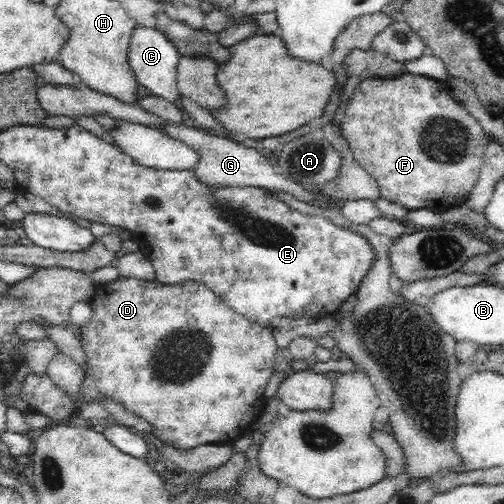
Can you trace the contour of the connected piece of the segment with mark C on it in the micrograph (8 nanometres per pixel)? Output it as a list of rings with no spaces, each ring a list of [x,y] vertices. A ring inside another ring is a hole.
[[[136,27],[128,44],[128,65],[134,73],[137,84],[150,91],[152,95],[178,104],[180,88],[177,84],[177,66],[181,58],[175,44],[159,29]]]

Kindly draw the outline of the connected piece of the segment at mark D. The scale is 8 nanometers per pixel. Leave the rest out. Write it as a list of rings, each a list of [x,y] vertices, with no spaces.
[[[118,277],[109,283],[100,283],[95,286],[96,294],[92,301],[91,307],[94,310],[92,322],[88,326],[81,329],[81,347],[85,352],[86,359],[86,375],[81,381],[81,388],[73,396],[68,396],[63,389],[58,388],[54,381],[48,375],[26,374],[24,380],[24,388],[20,392],[22,396],[22,406],[25,411],[44,414],[48,418],[52,418],[53,422],[62,420],[62,418],[70,418],[80,410],[84,402],[90,400],[99,400],[103,396],[112,399],[114,403],[121,405],[136,416],[144,419],[152,425],[153,435],[165,446],[171,446],[181,451],[188,451],[202,445],[232,445],[236,440],[245,436],[251,428],[251,425],[258,419],[259,415],[264,411],[267,404],[267,398],[264,396],[266,384],[270,380],[270,376],[275,373],[275,358],[278,345],[273,337],[270,327],[262,327],[259,324],[252,323],[248,317],[240,316],[234,312],[227,304],[224,304],[213,290],[210,290],[204,283],[198,282],[182,282],[176,284],[162,284],[159,282],[142,280],[139,278]]]

